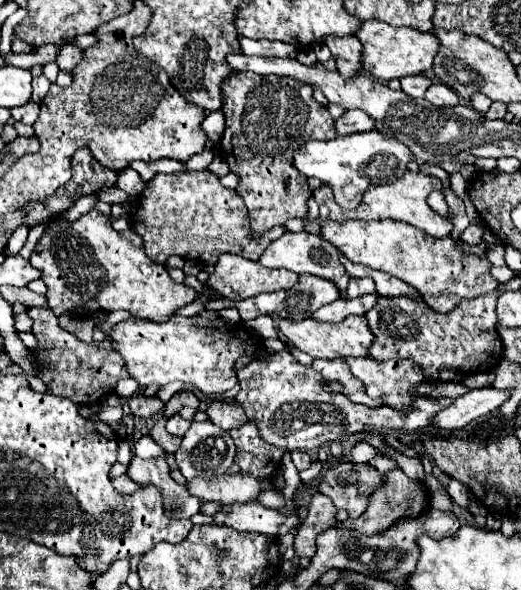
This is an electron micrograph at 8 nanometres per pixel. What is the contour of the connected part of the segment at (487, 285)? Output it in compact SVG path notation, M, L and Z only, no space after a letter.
M320 219L320 235L338 247L338 251L352 263L362 263L378 271L386 271L396 275L398 279L414 285L428 307L438 313L448 313L458 307L463 299L476 298L490 293L498 287L498 281L490 277L488 269L492 263L472 253L464 253L458 247L458 241L448 237L434 239L424 235L424 231L416 227L408 227L406 223L392 219L376 219L376 221L344 221L336 223Z

